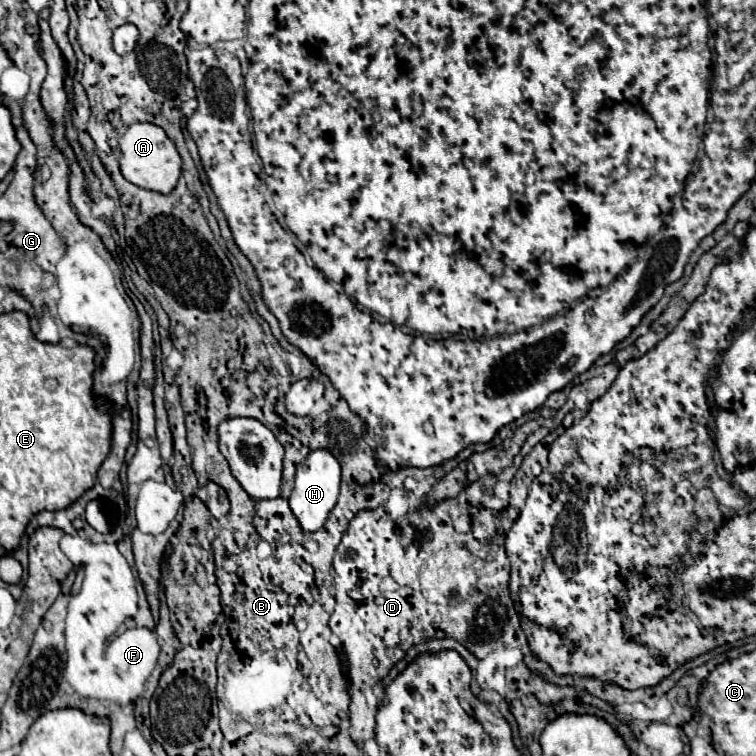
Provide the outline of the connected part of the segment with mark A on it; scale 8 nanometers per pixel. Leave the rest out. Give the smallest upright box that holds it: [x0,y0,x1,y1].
[118,122,182,194]

